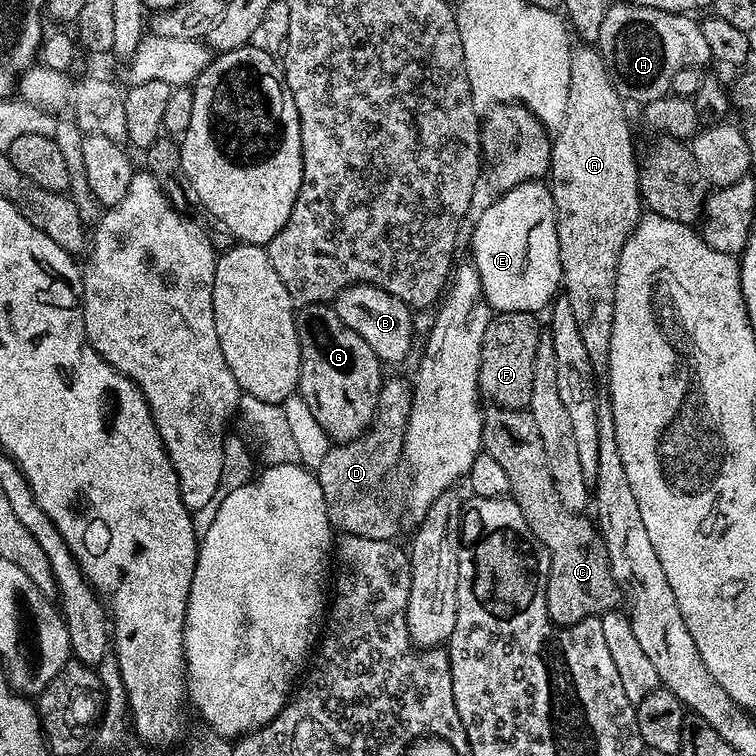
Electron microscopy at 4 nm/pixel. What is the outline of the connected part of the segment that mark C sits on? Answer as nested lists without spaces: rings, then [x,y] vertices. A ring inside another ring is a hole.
[[[488,406],[483,409],[483,414],[483,451],[498,458],[502,470],[506,470],[511,499],[522,510],[526,526],[534,530],[550,554],[546,586],[548,617],[557,626],[567,626],[613,611],[621,603],[622,593],[616,587],[616,579],[608,565],[604,537],[600,535],[599,527],[591,519],[587,520],[587,515],[572,512],[560,499],[548,469],[542,434],[538,432],[538,426],[534,426],[532,413]]]

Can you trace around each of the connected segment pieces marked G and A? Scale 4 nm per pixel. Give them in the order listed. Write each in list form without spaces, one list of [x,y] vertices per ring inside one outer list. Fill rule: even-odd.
[[[331,303],[303,305],[296,312],[296,329],[302,354],[299,396],[328,432],[329,441],[358,439],[371,426],[380,405],[382,362],[370,350],[370,342],[342,320]]]
[[[577,47],[570,62],[570,94],[564,111],[560,132],[552,140],[552,167],[550,187],[556,207],[558,250],[562,266],[562,292],[574,310],[574,318],[582,330],[582,342],[586,342],[586,354],[590,354],[592,369],[597,374],[608,367],[608,350],[612,337],[614,306],[616,305],[616,267],[620,262],[622,246],[636,228],[642,215],[640,195],[640,169],[638,152],[632,145],[632,128],[628,125],[628,112],[624,109],[625,97],[621,95],[617,81],[610,71],[607,59],[595,47]]]

